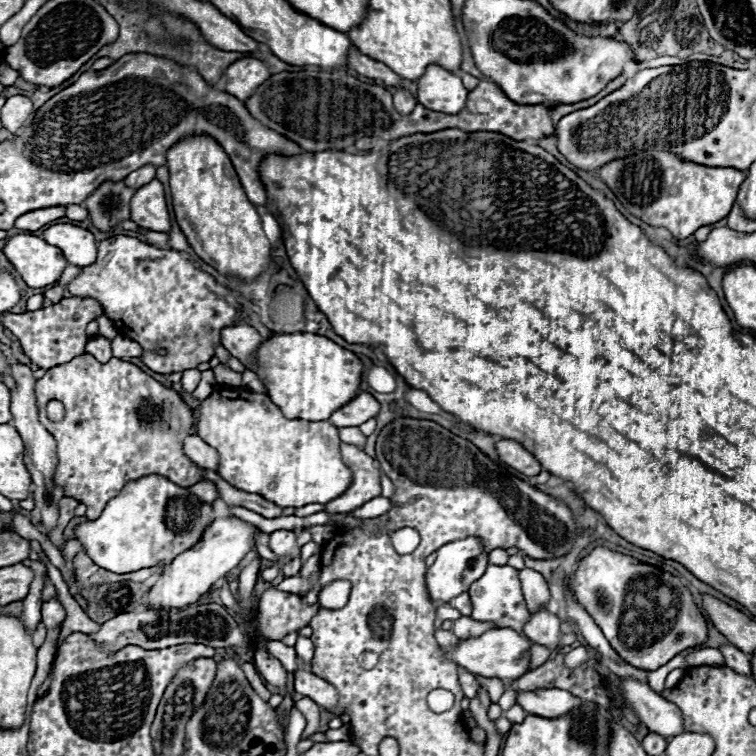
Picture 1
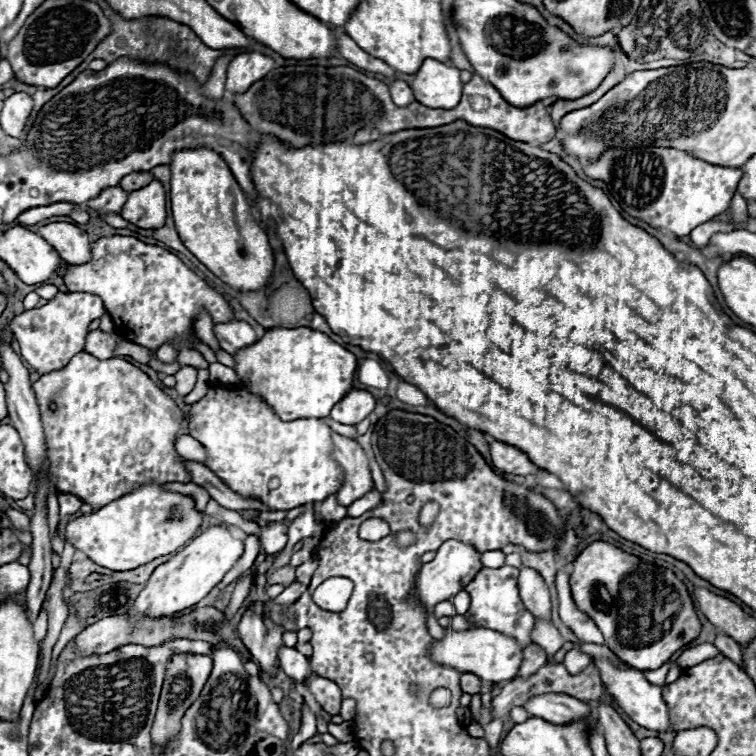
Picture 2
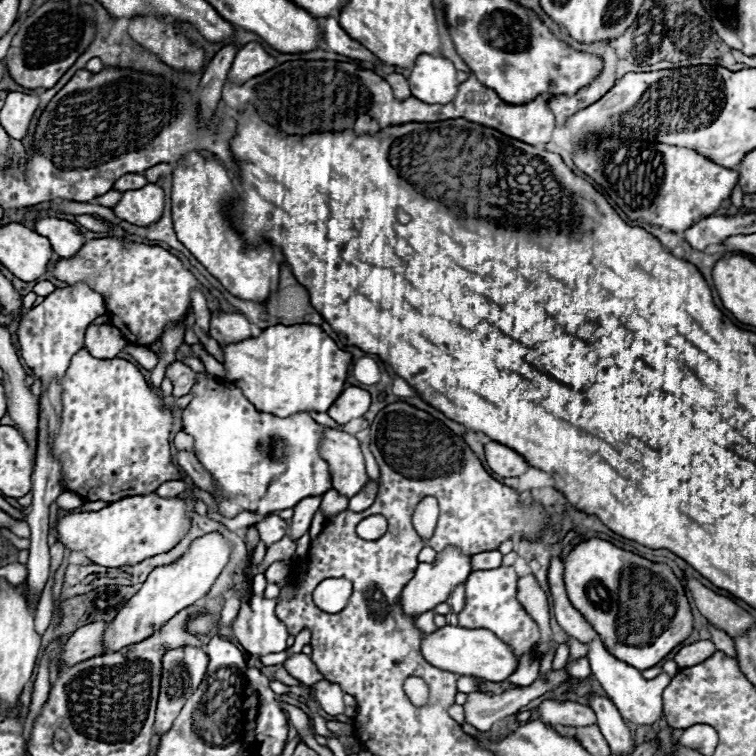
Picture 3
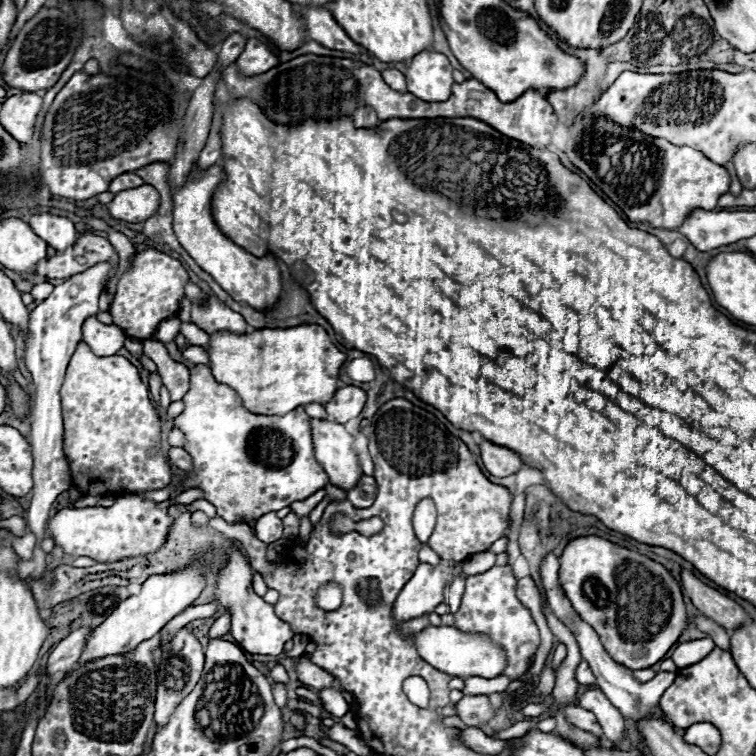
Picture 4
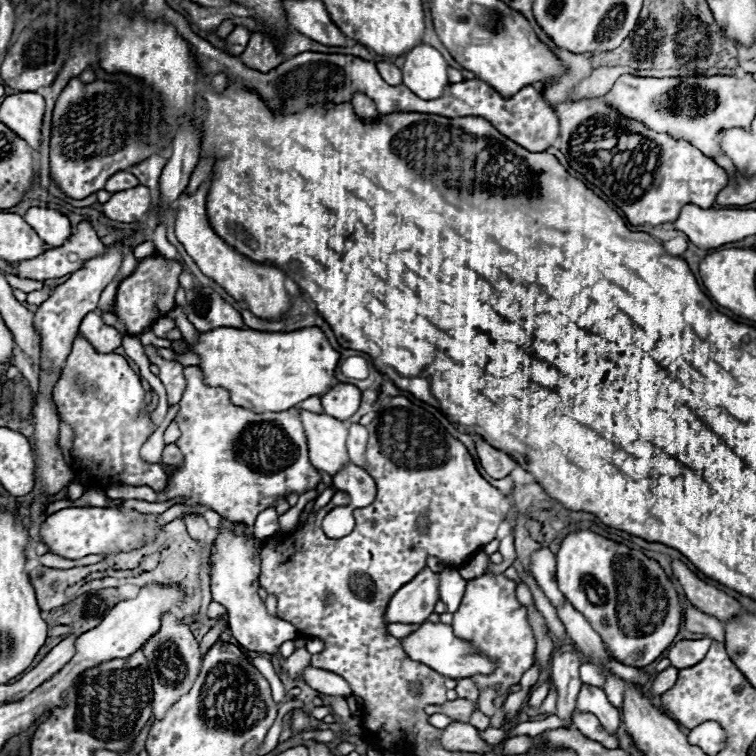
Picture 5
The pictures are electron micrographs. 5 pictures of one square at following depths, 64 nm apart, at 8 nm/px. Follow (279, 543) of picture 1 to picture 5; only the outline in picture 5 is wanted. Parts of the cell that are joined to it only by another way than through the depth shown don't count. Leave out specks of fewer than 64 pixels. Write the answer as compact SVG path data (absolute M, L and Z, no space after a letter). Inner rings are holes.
M268 508L268 510L260 512L256 518L256 524L254 524L254 536L264 542L264 540L274 538L278 534L280 534L280 524L278 524L276 510Z

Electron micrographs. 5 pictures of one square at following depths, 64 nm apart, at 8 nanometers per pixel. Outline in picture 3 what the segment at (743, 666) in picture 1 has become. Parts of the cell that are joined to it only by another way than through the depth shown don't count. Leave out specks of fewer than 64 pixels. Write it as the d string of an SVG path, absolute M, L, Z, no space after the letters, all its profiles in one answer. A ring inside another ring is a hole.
M710 626L710 632L712 632L712 642L716 644L716 650L726 652L726 654L732 656L732 658L738 656L738 654L736 654L736 648L734 648L734 640L732 640L726 632L722 632L722 630L714 628L714 626Z

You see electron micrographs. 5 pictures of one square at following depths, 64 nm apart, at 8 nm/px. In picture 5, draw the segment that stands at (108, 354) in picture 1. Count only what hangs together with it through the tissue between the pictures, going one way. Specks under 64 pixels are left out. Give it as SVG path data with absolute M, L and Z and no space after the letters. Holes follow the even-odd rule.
M90 312L84 316L80 324L80 334L100 354L110 354L122 346L122 334L114 326L106 326L96 312Z

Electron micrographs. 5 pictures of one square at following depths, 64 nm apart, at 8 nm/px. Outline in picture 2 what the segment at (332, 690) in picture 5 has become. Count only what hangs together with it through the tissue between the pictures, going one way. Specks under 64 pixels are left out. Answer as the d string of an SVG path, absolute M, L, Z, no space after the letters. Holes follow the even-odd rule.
M280 646L278 648L278 662L280 668L294 680L304 680L308 676L312 676L314 672L310 670L310 662L306 656L302 656L296 648L288 648L288 646Z

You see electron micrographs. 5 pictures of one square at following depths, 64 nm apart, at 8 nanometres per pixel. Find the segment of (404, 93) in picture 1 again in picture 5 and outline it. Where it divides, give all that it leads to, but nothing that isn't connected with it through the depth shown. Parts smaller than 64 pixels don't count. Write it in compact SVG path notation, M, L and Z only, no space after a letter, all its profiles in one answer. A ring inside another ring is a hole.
M382 60L382 62L378 62L376 66L378 66L380 76L382 76L390 86L402 84L402 72L400 72L400 68L396 68L394 64L390 64L390 60Z

